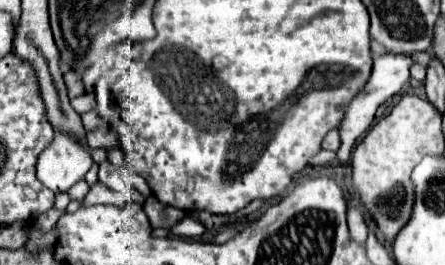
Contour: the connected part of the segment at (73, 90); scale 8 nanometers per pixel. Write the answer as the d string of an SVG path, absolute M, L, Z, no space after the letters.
M67 68L67 70L63 72L63 76L65 76L65 84L67 84L67 90L69 90L69 96L71 96L71 98L75 98L75 96L81 96L81 94L85 92L85 90L83 90L81 76L79 76L75 70Z

